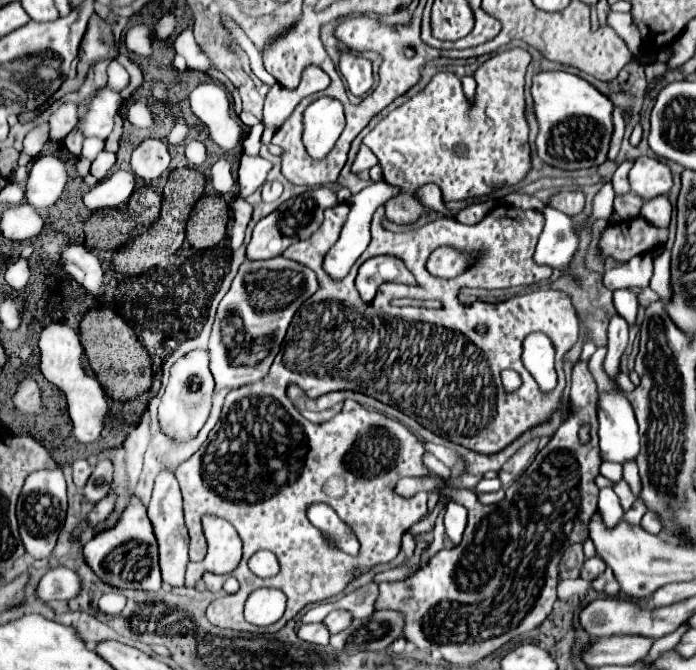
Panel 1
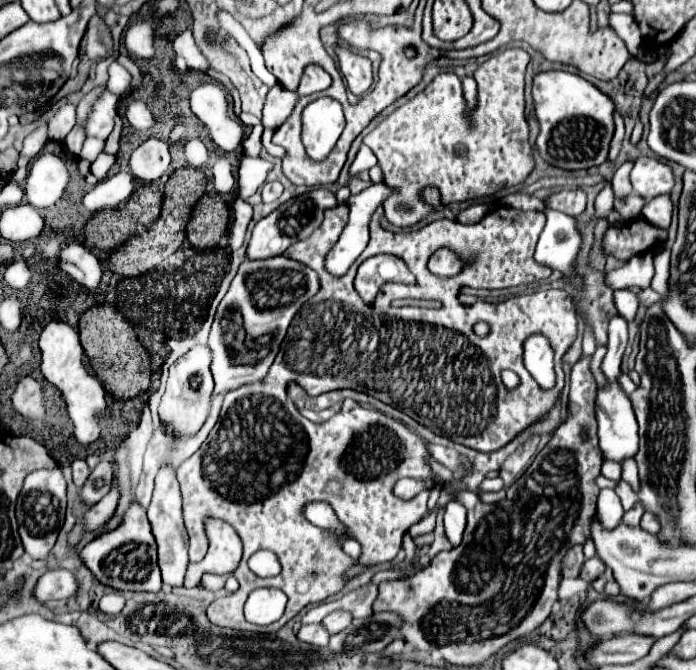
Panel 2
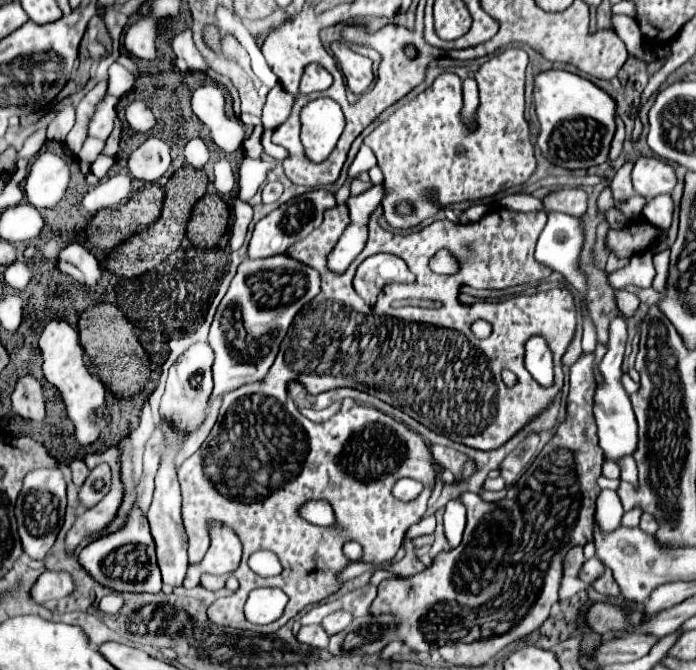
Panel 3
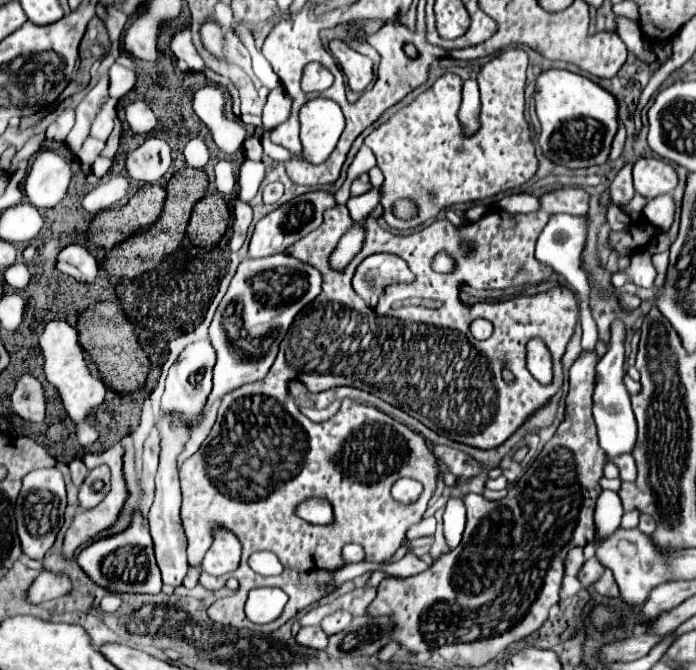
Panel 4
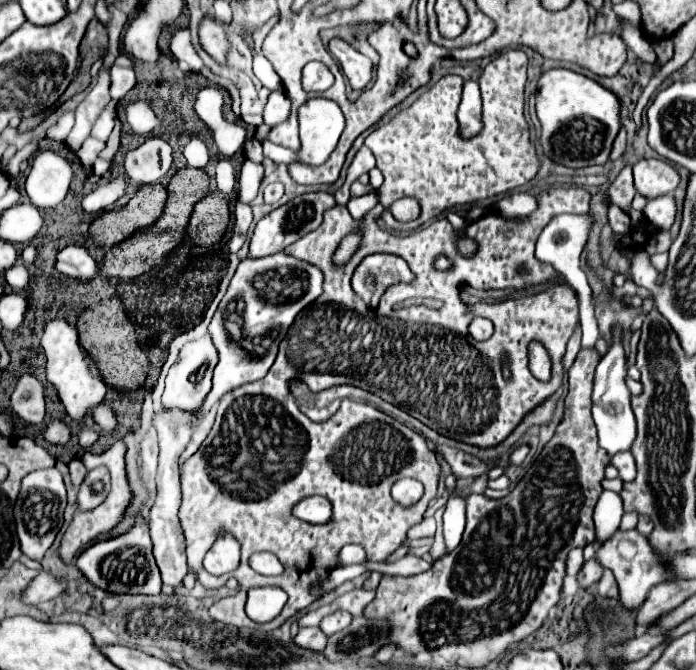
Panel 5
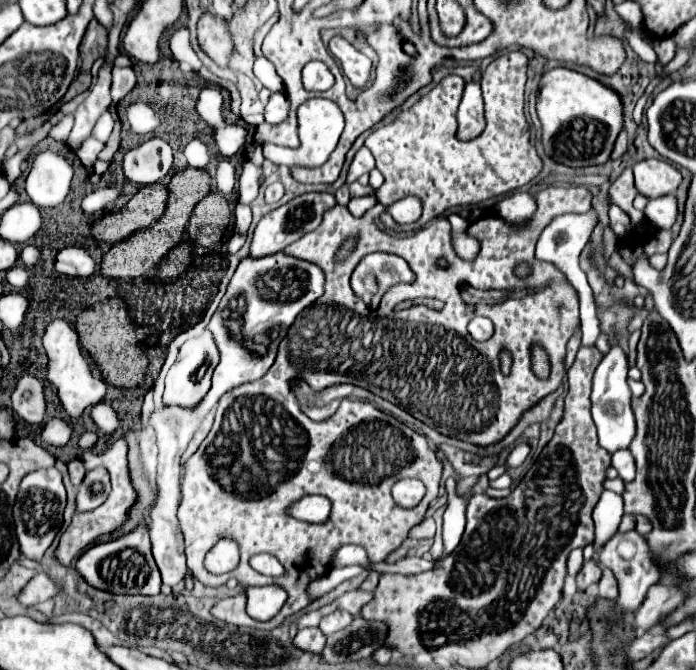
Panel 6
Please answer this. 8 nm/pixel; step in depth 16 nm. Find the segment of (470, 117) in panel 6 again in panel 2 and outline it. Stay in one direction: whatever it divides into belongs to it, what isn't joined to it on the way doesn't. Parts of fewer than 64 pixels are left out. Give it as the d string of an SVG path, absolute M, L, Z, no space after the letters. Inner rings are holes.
M464 76L462 86L464 86L464 98L468 104L468 110L472 110L476 106L476 80L472 76Z

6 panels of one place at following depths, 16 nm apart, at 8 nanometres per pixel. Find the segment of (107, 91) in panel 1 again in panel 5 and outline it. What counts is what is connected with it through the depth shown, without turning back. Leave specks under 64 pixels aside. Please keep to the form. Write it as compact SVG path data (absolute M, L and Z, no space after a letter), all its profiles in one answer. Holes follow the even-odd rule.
M110 100L104 106L104 110L98 114L98 118L96 118L94 126L92 126L90 136L106 142L108 136L110 136L110 132L112 132L112 128L114 128L114 116L116 116L116 100Z

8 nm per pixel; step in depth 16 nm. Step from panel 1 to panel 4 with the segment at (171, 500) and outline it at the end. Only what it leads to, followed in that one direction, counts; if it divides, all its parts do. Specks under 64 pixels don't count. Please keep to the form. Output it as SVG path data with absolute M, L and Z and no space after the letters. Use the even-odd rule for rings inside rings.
M158 416L156 428L160 430L162 436L162 458L156 474L156 492L154 492L154 502L148 512L148 522L150 522L150 534L154 540L154 552L156 560L162 572L164 584L170 586L182 586L182 580L188 570L188 560L186 560L186 534L182 528L180 520L180 482L178 482L178 466L176 466L176 456L180 454L184 442L190 438L190 432L180 432L180 428L172 428L164 416Z

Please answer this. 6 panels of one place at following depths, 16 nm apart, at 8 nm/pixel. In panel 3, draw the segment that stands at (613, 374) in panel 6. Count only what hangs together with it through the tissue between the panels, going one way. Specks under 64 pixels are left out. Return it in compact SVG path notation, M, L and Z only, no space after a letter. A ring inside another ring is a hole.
M614 318L610 322L610 340L608 340L608 352L604 360L600 362L600 374L604 376L604 384L596 388L596 404L594 404L594 414L596 414L596 424L598 424L598 438L600 438L600 448L604 450L606 460L620 460L624 456L632 456L636 452L638 444L638 424L636 416L632 412L630 398L620 384L622 372L622 358L624 358L624 348L626 348L628 332L626 332L626 322L624 318Z

